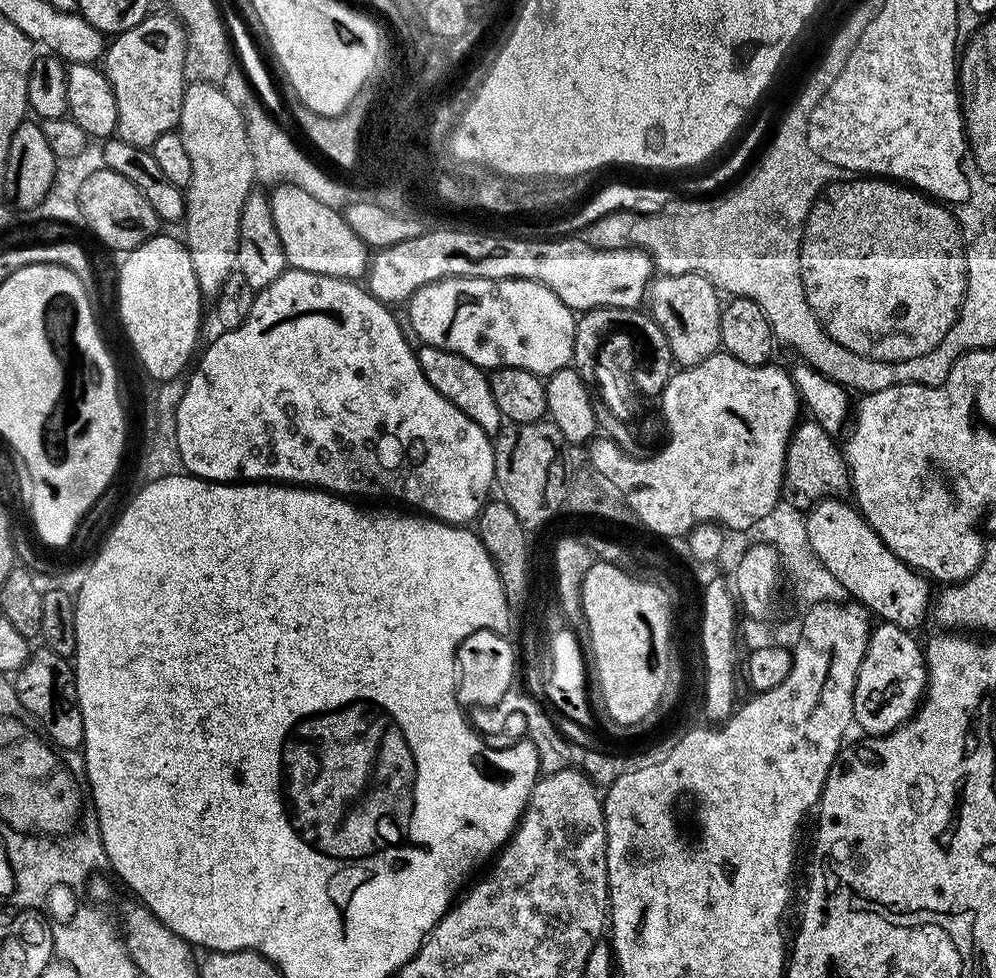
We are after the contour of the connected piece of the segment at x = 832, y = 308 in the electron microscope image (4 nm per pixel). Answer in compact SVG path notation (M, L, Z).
M844 184L844 188L828 188L828 192L824 192L824 200L820 200L820 204L816 204L816 212L812 212L812 220L808 220L808 236L804 236L801 243L801 267L804 270L804 285L807 289L810 310L824 327L826 334L830 334L830 338L834 338L834 342L838 342L838 346L846 346L846 350L854 350L854 354L862 354L862 358L870 358L878 362L906 362L910 358L930 354L930 350L934 350L934 346L938 346L938 342L942 342L942 338L946 338L946 330L950 330L950 326L954 326L960 313L960 307L965 304L966 290L969 288L968 250L968 240L964 240L964 236L960 236L960 232L956 232L956 224L952 224L952 220L948 220L948 216L940 216L940 212L936 212L936 208L932 208L932 204L924 204L924 200L920 200L920 196L912 196L912 192L896 192L896 188L888 188L888 184Z

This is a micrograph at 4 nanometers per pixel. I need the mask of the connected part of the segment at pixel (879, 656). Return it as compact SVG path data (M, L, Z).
M880 622L872 629L868 637L866 654L862 658L862 666L858 670L858 678L854 686L854 710L852 719L855 727L868 736L884 736L902 727L909 718L916 715L920 701L924 699L924 689L928 687L928 664L924 660L924 649L921 641L916 641L911 631L900 628L897 624Z

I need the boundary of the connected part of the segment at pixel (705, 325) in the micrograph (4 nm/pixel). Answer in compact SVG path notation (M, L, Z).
M674 274L673 276L657 275L648 286L646 308L652 311L655 327L662 330L666 342L669 343L673 361L680 368L693 368L698 362L710 358L720 347L720 309L722 296L711 282L702 274Z

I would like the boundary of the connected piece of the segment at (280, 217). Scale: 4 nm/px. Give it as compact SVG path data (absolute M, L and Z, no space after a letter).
M277 183L271 190L274 226L284 247L284 257L292 268L323 276L341 276L344 280L356 280L367 273L370 248L354 234L339 211L324 206L298 186Z

